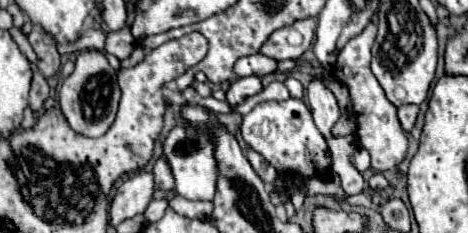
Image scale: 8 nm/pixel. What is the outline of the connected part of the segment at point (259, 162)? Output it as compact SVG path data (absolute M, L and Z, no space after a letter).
M249 149L247 151L247 159L249 159L251 167L255 169L255 173L263 179L265 185L273 185L277 181L277 177L279 177L277 169L271 167L271 165L267 165L267 161L263 161L263 157L259 157L259 153L255 153L253 149Z

